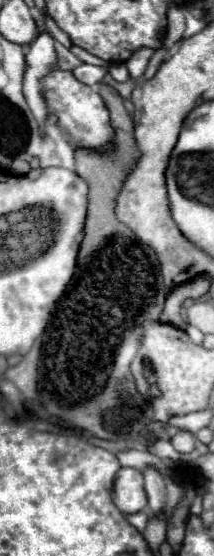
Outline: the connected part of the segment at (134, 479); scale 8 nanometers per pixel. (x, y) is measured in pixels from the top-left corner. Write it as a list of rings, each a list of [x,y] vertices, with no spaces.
[[[121,468],[117,472],[117,478],[115,478],[115,490],[113,490],[113,504],[123,512],[123,515],[126,517],[128,515],[136,514],[141,512],[143,515],[146,515],[148,520],[161,512],[150,512],[147,515],[147,493],[145,490],[145,479],[143,476],[143,470],[135,470],[135,468]]]

